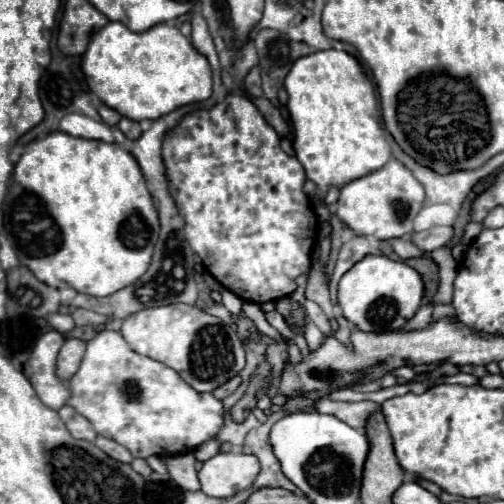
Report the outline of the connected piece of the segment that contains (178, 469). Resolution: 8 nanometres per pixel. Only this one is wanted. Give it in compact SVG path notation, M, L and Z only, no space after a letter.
M192 452L188 454L178 454L178 456L168 456L166 458L168 464L168 472L172 476L172 480L184 488L184 490L200 490L200 482L196 476L196 458L192 456Z

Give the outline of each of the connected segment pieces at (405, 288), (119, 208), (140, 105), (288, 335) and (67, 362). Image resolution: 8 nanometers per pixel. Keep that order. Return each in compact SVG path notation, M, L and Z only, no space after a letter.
M366 256L356 262L338 284L338 304L344 318L362 332L400 330L420 308L424 284L420 274L406 262L394 262L386 256Z
M50 132L44 140L34 140L26 146L24 154L20 156L18 164L14 166L14 188L10 188L8 192L8 206L10 206L10 228L8 234L12 238L12 246L16 256L20 258L20 262L32 270L34 276L38 276L38 280L42 280L44 284L50 284L52 288L74 288L78 292L90 294L90 296L110 296L114 292L118 292L120 288L132 284L134 280L138 280L138 276L142 276L142 272L146 272L148 264L150 264L150 256L154 250L154 244L158 240L158 232L160 232L160 224L158 224L158 214L156 208L152 204L150 192L146 188L144 176L138 168L136 158L120 148L118 144L106 144L100 140L86 140L86 138L74 138L66 132Z
M108 22L90 36L82 58L82 72L90 90L106 106L130 120L156 120L184 104L202 102L212 92L208 60L196 52L190 38L164 22L138 34L120 22Z
M276 310L266 313L266 319L284 338L288 340L294 339L294 333L289 328L283 316Z
M68 338L58 354L58 376L68 380L74 376L74 372L78 370L82 356L86 352L86 342L78 340L78 338Z

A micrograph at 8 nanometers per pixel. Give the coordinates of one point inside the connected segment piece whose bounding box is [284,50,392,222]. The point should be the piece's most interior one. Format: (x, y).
(337, 137)

